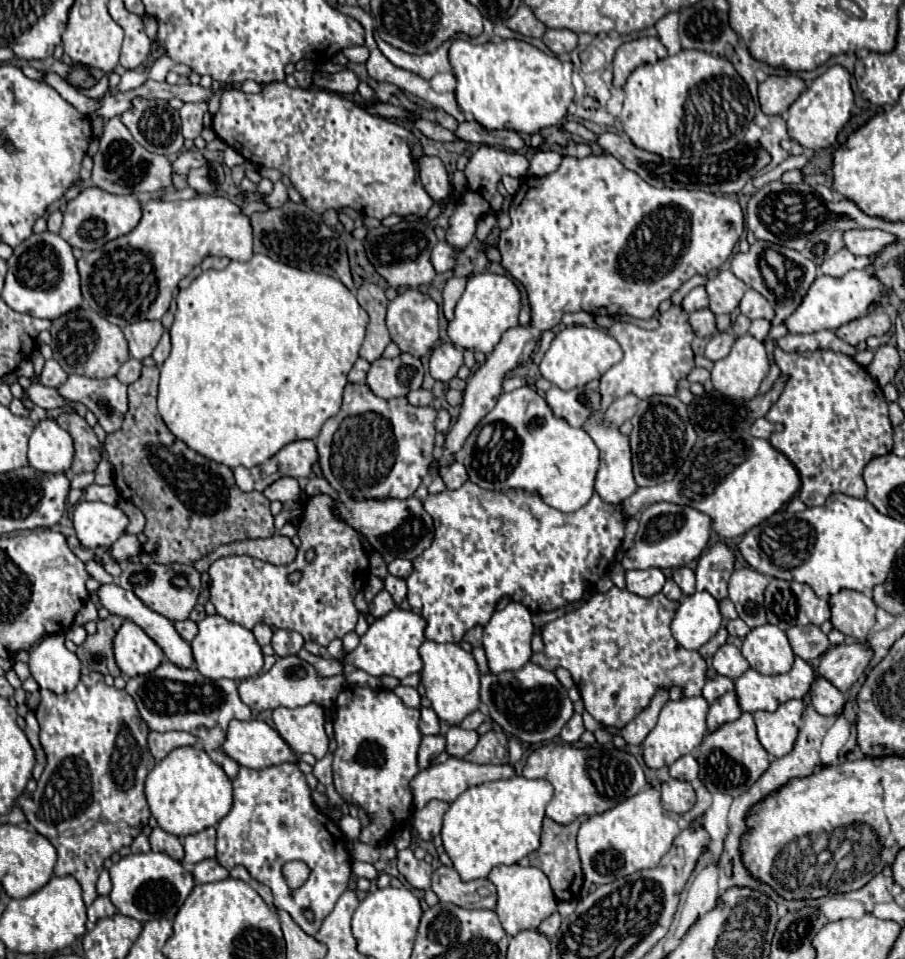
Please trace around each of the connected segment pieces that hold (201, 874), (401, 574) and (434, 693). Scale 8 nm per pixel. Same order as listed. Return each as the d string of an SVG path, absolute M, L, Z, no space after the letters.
M205 859L195 865L193 869L193 879L197 883L213 883L213 881L223 881L229 877L229 871L217 863L217 859Z
M395 559L389 563L389 573L399 579L407 579L407 575L411 575L411 571L413 571L413 565L407 559Z
M425 641L419 649L423 659L423 685L427 689L427 699L431 701L433 711L447 725L459 725L467 715L479 709L479 669L469 651L463 651L457 643L433 643Z

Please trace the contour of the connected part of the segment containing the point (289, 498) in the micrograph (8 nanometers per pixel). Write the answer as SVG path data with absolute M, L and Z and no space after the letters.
M281 477L281 479L277 479L275 483L271 483L263 493L265 493L265 497L267 497L269 501L293 503L293 501L299 497L301 489L299 489L299 483L297 483L293 477Z

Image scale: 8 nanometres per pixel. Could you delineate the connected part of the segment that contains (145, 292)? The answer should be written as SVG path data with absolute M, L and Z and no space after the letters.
M197 195L187 201L147 201L139 225L77 261L85 303L113 325L161 319L179 281L207 255L247 261L253 255L251 223L241 209L219 195Z

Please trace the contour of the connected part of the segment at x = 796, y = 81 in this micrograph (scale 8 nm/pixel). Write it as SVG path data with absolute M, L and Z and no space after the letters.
M795 75L769 77L759 83L759 105L765 115L781 115L805 91L803 79Z

